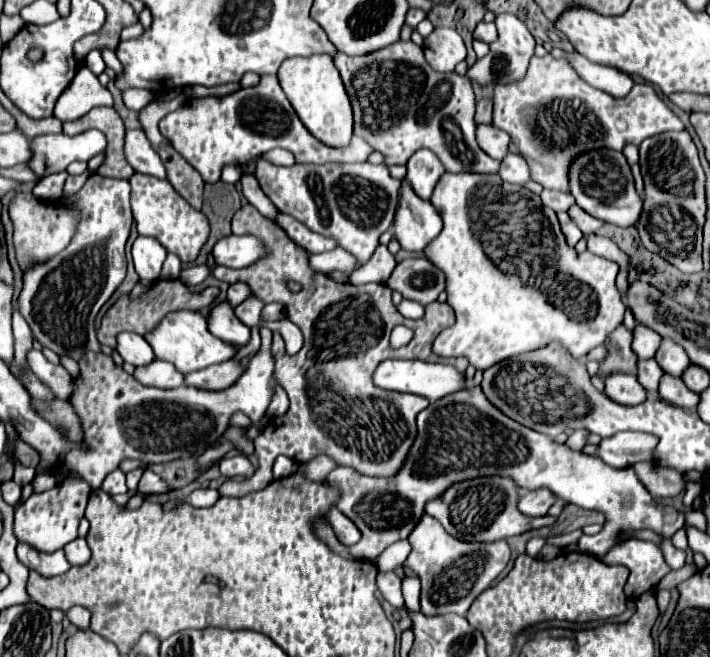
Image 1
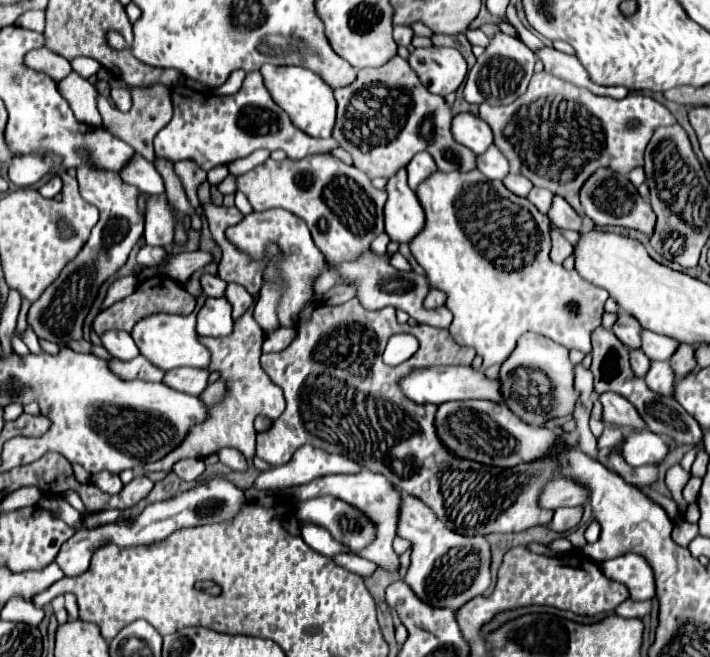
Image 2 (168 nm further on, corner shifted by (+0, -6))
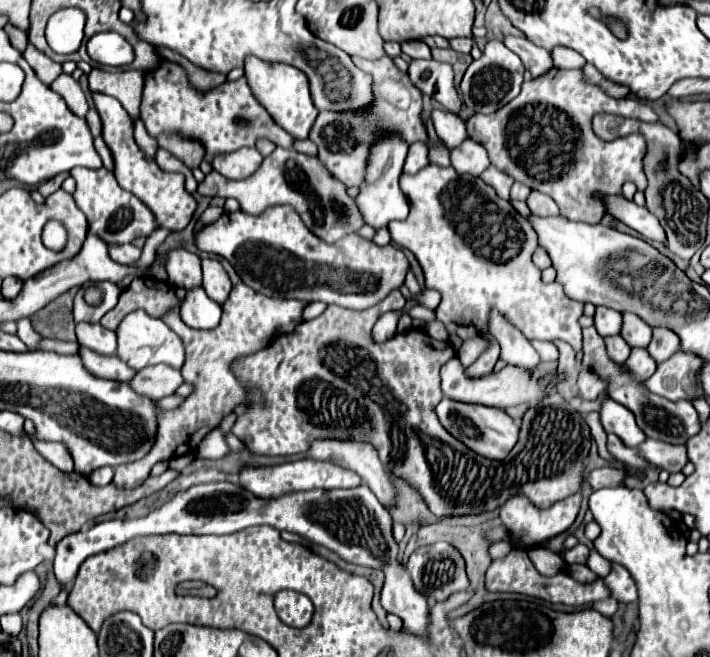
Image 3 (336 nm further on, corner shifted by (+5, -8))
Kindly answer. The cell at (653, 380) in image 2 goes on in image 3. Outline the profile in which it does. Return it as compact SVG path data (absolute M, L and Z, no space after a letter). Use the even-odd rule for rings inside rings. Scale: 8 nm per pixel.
M635 347L631 351L631 355L627 357L625 365L629 367L629 371L637 377L637 379L647 379L653 375L653 369L657 367L657 363L651 359L651 355L647 353L647 349Z

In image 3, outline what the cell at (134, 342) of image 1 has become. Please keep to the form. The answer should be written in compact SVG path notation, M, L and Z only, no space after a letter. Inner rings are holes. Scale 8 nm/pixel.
M77 323L75 333L77 333L77 341L83 347L89 347L91 351L101 355L115 355L117 337L113 331L101 327L99 323Z

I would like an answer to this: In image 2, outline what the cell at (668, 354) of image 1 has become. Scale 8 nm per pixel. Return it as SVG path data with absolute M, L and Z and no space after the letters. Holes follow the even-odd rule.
M642 331L642 351L646 353L646 357L650 361L670 361L670 357L676 353L678 349L678 341L666 337L666 335L658 335L658 333L650 333L650 331Z

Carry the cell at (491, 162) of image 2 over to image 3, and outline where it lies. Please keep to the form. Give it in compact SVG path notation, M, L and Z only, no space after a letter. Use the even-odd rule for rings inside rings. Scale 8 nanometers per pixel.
M465 139L461 145L453 147L449 155L451 155L451 165L457 171L473 177L479 177L489 167L489 157L485 149L471 139Z

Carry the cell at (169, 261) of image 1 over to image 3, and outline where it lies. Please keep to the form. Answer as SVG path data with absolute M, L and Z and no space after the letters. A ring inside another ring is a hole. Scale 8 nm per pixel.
M158 228L153 231L146 239L140 259L131 266L142 267L150 265L155 259L158 247L164 242L169 234L170 231L163 228Z

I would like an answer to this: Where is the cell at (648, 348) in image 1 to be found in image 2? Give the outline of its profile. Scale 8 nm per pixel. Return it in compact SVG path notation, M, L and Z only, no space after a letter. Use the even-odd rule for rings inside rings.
M620 313L612 331L628 349L640 349L642 347L642 325L638 325L638 321L634 317Z

